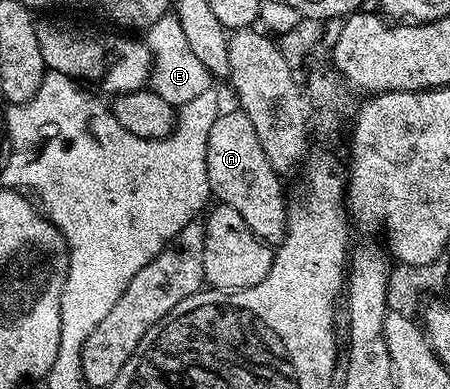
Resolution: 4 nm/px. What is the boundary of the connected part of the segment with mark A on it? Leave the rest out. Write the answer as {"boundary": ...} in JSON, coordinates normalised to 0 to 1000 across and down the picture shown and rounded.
{"boundary":[[[500,280],[484,308],[476,308],[467,360],[458,360],[458,452],[467,463],[471,509],[487,527],[520,535],[569,612],[598,627],[627,620],[640,596],[636,499],[631,509],[631,478],[622,470],[629,465],[600,411],[591,411],[564,319],[556,319],[556,298],[547,298],[540,283]]]}

